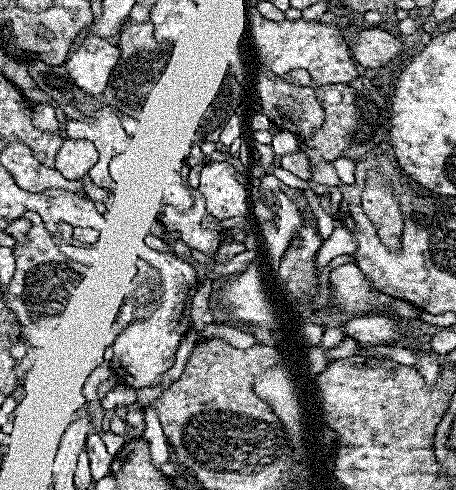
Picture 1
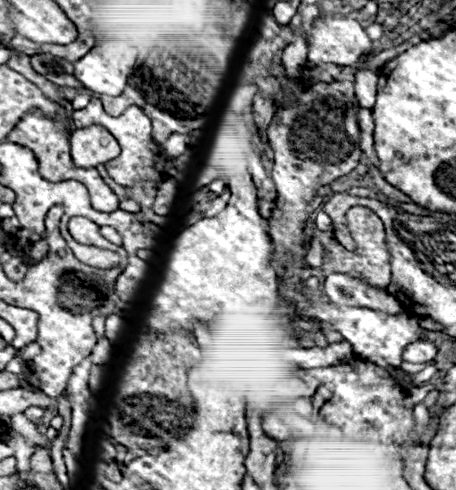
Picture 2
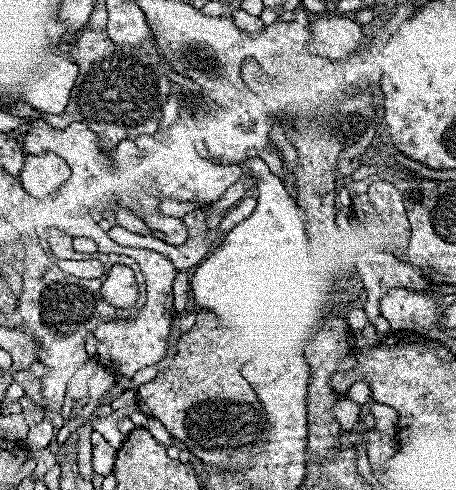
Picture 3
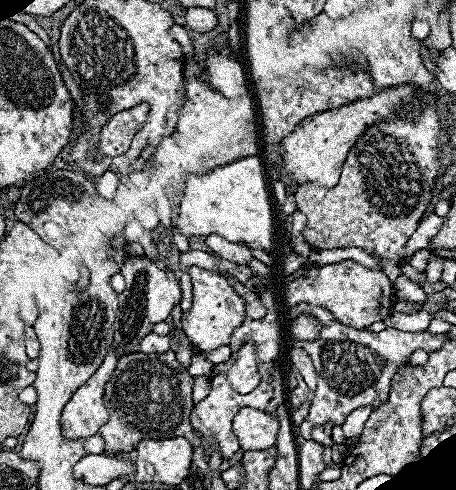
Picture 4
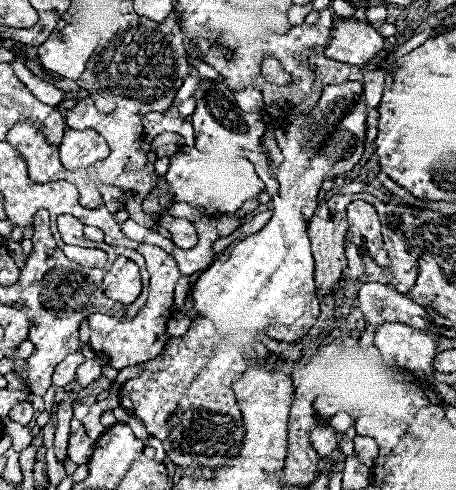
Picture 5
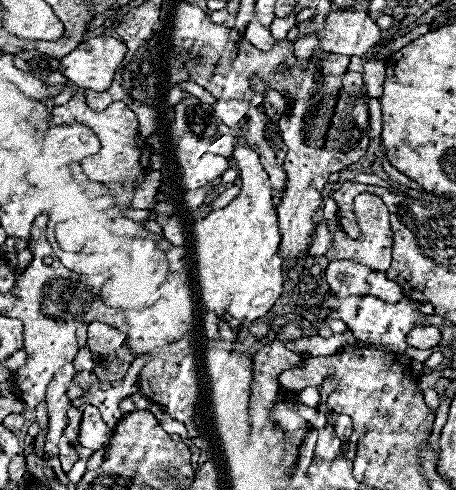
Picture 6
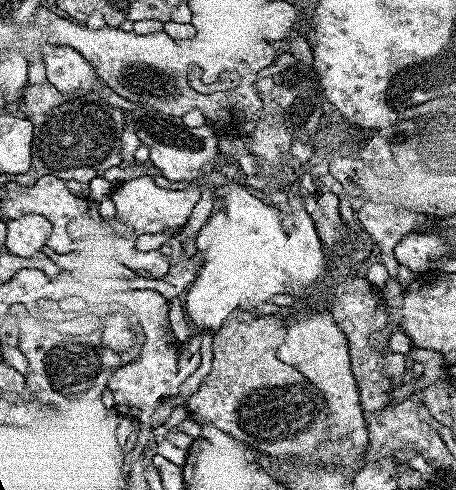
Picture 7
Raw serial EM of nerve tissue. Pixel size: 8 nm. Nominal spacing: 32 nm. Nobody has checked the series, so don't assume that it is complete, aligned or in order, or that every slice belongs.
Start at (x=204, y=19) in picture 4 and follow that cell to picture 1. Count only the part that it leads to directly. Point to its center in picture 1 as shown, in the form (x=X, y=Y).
(x=445, y=342)

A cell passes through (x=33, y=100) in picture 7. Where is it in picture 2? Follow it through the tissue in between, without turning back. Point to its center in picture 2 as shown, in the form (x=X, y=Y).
(x=181, y=77)

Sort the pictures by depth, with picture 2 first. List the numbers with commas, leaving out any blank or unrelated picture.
2, 6, 5, 3, 7, 4, 1

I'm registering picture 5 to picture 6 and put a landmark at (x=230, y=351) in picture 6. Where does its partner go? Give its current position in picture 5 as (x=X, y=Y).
(x=269, y=374)

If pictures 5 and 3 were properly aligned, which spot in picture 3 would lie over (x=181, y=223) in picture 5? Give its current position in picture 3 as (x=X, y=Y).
(x=169, y=221)

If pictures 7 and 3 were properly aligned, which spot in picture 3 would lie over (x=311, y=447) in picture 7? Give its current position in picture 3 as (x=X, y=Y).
(x=246, y=467)

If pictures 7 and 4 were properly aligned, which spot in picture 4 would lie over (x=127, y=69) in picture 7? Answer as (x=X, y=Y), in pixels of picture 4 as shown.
(x=77, y=356)

